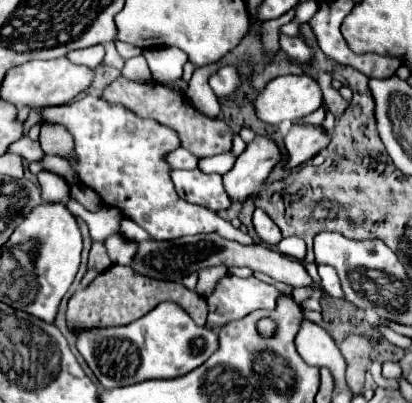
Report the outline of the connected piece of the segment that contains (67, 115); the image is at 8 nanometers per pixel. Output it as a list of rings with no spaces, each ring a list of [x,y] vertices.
[[[91,94],[63,106],[45,108],[43,122],[67,126],[75,138],[77,160],[73,168],[79,174],[79,180],[87,188],[95,190],[107,206],[119,208],[125,218],[145,228],[151,238],[175,240],[187,234],[217,232],[223,238],[241,244],[253,244],[249,234],[233,228],[219,214],[179,198],[169,176],[171,168],[163,158],[167,152],[179,148],[179,138],[171,128],[155,120],[143,120],[123,106],[109,104]]]

